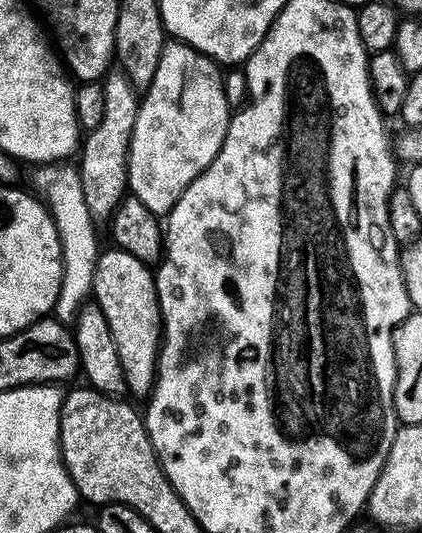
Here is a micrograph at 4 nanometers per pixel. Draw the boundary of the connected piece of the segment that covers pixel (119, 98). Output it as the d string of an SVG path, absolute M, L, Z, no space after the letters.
M111 72L101 83L104 94L104 120L95 130L85 135L80 146L80 173L84 200L88 200L90 214L95 220L113 219L123 199L127 197L130 185L130 141L136 126L140 105L139 91L134 89L129 76Z

